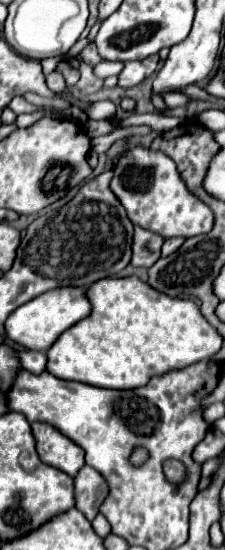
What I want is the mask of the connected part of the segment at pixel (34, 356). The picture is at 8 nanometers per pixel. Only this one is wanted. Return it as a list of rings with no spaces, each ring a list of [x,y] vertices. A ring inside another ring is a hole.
[[[16,350],[22,367],[31,373],[40,374],[46,370],[47,357],[45,353],[39,351],[28,350],[20,352]]]

